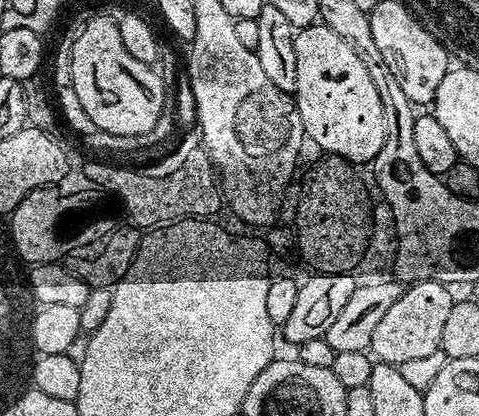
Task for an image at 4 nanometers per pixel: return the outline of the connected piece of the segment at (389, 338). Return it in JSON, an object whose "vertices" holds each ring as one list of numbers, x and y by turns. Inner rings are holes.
{"vertices":[[432,280,414,281,377,322,371,335,370,355,378,363,401,365,416,358,440,351,441,333,445,331,445,321,453,303,452,289,441,282]]}

